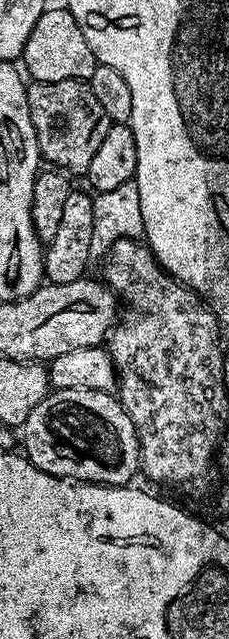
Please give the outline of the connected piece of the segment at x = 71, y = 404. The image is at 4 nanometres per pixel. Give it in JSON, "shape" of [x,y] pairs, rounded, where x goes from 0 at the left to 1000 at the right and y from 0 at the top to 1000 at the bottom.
{"shape":[[[236,609],[192,621],[192,628],[175,628],[175,634],[157,634],[157,640],[140,640],[140,646],[122,646],[122,653],[96,660],[87,670],[87,700],[118,718],[140,728],[157,728],[192,740],[240,743],[253,750],[297,750],[345,756],[445,756],[463,762],[546,762],[572,754],[568,750],[611,737],[603,717],[611,715],[611,703],[603,701],[603,673],[594,665],[576,665],[576,653],[559,653],[559,646],[533,638],[533,631],[476,612],[424,612],[419,609]]]}

